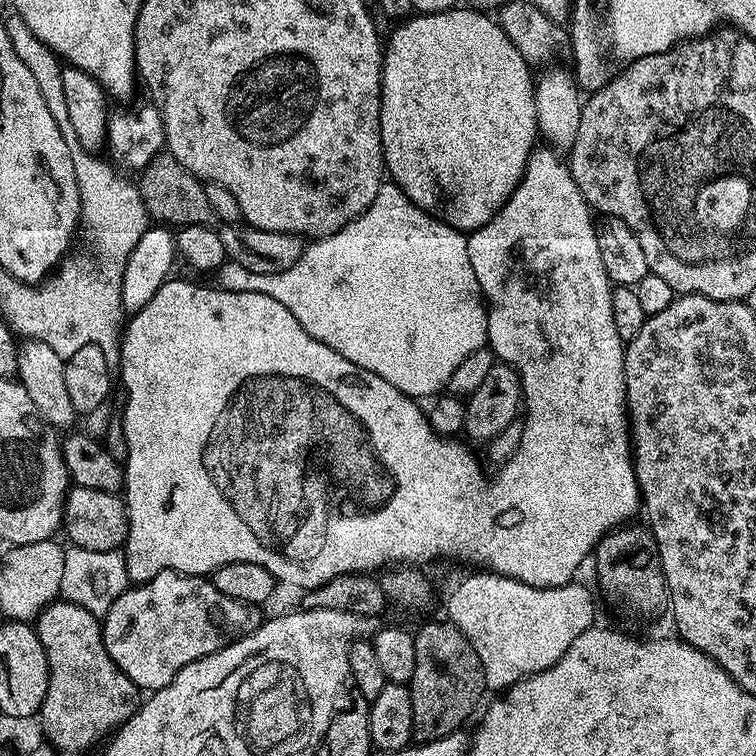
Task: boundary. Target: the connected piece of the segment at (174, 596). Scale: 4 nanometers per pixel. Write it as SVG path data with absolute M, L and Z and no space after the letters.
M159 572L145 584L129 586L110 606L102 618L104 645L137 689L148 688L153 693L167 686L190 662L249 636L262 623L262 616L256 612L251 604L226 598L203 575Z

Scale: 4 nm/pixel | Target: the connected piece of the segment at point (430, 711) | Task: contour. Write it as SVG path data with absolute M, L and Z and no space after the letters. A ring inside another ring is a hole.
M447 619L432 620L414 632L414 674L410 681L414 706L413 741L440 740L459 731L486 693L482 662L466 634Z

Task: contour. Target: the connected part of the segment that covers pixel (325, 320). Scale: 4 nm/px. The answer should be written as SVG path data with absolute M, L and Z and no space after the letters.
M391 182L381 183L374 202L342 230L309 243L290 270L282 270L282 274L254 274L246 266L225 262L214 279L226 292L257 292L282 302L298 318L306 334L413 398L435 397L454 370L488 342L488 309L474 266L470 266L468 236L414 206Z

